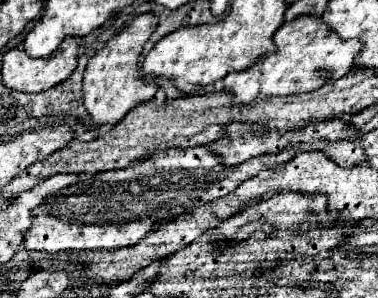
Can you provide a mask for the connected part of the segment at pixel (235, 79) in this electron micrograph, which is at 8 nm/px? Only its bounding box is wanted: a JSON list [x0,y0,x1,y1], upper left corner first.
[225,16,359,104]

